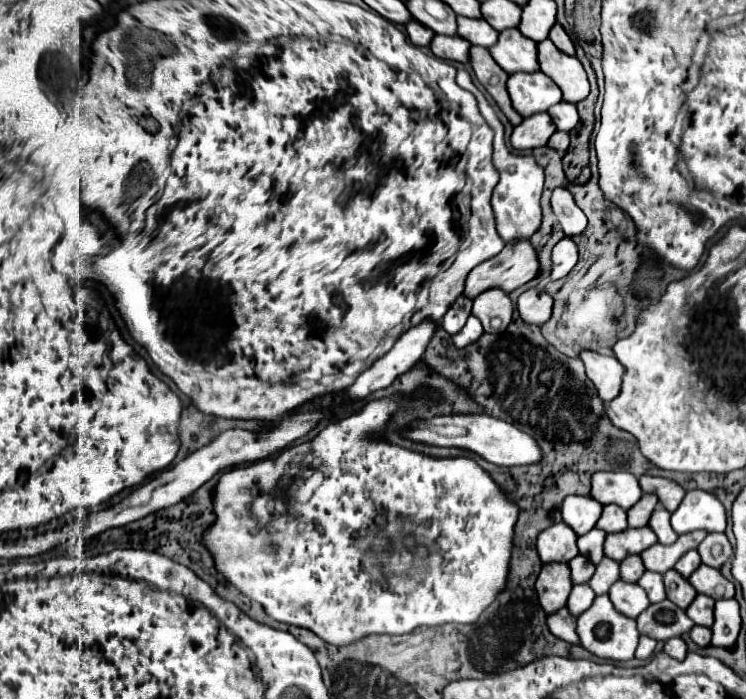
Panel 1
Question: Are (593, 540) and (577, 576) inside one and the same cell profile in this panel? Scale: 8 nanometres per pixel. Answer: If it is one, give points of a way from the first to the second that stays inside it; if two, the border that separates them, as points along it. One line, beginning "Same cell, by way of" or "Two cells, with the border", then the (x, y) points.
Two cells, with the border (579, 554), (581, 556), (587, 557), (587, 560), (592, 561), (592, 563), (594, 563), (594, 565), (596, 566)

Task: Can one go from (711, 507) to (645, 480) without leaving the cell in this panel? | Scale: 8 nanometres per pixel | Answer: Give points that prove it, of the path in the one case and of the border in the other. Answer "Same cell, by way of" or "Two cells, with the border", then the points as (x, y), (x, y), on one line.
Two cells, with the border (671, 514), (674, 511), (676, 511), (676, 509), (678, 509), (680, 503), (682, 503), (682, 501), (684, 500), (684, 497), (686, 496), (687, 492)

